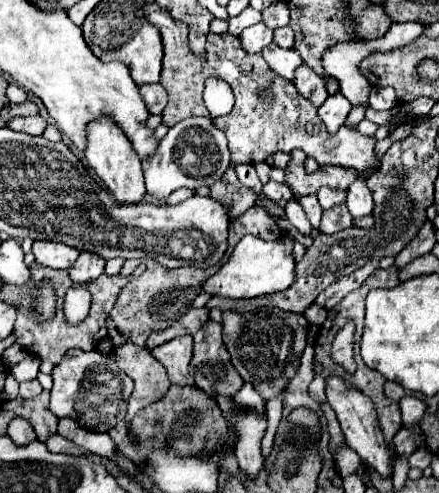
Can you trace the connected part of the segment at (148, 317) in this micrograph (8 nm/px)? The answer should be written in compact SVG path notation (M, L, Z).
M145 261L145 265L147 265L147 271L123 287L123 291L117 297L115 309L111 311L111 315L107 319L109 339L113 339L115 347L123 345L123 343L117 343L117 331L121 333L121 337L131 339L133 343L145 345L149 331L165 329L177 317L185 315L185 311L191 309L193 299L199 295L201 283L221 267L221 263L219 263L209 269L197 269L197 267L167 269L167 267L159 265L157 261Z

